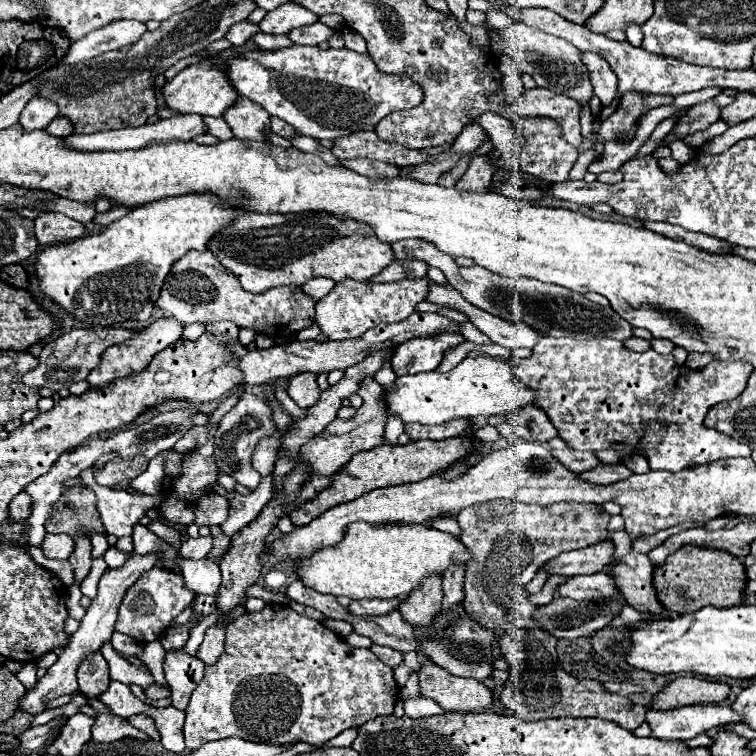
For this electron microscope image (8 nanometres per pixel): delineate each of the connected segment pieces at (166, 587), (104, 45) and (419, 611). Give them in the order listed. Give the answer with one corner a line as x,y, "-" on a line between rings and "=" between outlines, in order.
152,567
126,591
118,611
116,631
130,635
138,643
156,641
162,637
166,627
172,623
172,619
190,605
194,595
196,595
194,591
186,589
184,577
180,573
174,573
164,567
=
128,19
128,21
108,23
108,27
100,27
88,35
84,35
82,39
74,41
70,45
68,55
62,59
62,63
72,65
78,61
102,55
106,51
114,51
114,49
120,49
124,45
136,43
144,31
146,31
146,25
140,21
=
430,577
422,583
422,589
412,591
412,595
406,597
406,601
400,607
400,613
406,623
418,629
428,629
436,615
440,615
440,603
442,603
442,579

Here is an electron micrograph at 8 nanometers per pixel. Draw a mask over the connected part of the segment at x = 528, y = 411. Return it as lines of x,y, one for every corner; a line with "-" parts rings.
528,405
516,413
510,413
508,421
514,425
516,435
526,441
550,441
556,437
556,427
552,427
548,415
544,415
544,411
540,411
536,405

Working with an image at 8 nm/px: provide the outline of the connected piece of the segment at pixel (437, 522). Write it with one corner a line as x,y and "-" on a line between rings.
436,517
432,521
432,527
440,529
440,531
446,531
446,533
450,533
454,537
460,535
460,525
458,525
458,521
454,517

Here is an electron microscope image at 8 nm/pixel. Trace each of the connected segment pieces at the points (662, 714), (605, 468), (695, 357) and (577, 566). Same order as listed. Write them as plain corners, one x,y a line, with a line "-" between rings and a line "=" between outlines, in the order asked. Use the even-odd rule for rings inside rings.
704,703
704,705
690,705
672,711
648,711
646,721
652,729
652,735
658,739
682,739
688,741
696,735
706,733
716,725
724,725
730,721
740,723
738,717
728,705
720,703
=
618,463
618,465
600,465
600,467
592,469
592,471
584,471
580,477
594,483
594,485
612,485
612,483
616,483
620,479
628,479
630,469
626,465
622,465
622,463
=
689,353
689,357
687,358
685,365
690,367
692,370
700,370
709,364
714,358
709,353
-
690,356
692,359
690,359
-
690,365
690,366
689,366
=
606,539
596,545
588,545
584,549
562,553
556,559
548,561
546,567
550,573
574,577
574,575
598,573
612,559
614,559
614,543
610,539

